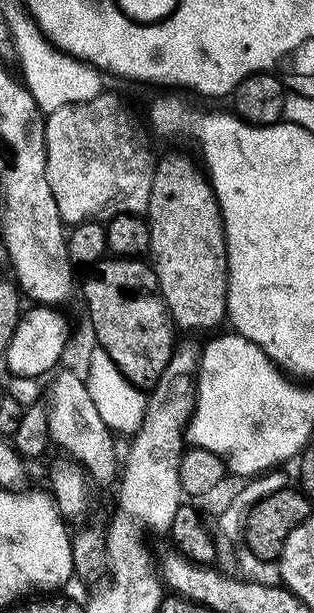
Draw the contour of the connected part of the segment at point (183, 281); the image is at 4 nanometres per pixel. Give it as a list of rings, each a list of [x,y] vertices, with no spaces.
[[[167,156],[164,158],[164,160],[160,159],[158,163],[155,165],[155,173],[153,174],[153,186],[149,190],[149,198],[147,199],[147,203],[145,205],[145,219],[147,222],[147,225],[149,226],[149,246],[151,247],[150,253],[149,253],[149,263],[152,268],[154,268],[155,273],[157,274],[157,282],[159,283],[158,286],[158,293],[160,296],[163,297],[163,301],[165,302],[165,306],[169,310],[169,314],[171,315],[171,320],[175,323],[176,329],[182,330],[183,328],[185,331],[184,333],[187,334],[199,334],[195,332],[207,332],[210,333],[212,330],[210,328],[215,328],[218,326],[219,323],[224,323],[225,317],[227,316],[227,243],[225,242],[225,234],[223,233],[223,219],[221,218],[221,210],[219,209],[219,203],[217,202],[215,198],[215,192],[212,191],[210,183],[204,177],[201,175],[200,169],[196,167],[194,168],[193,165],[190,164],[187,160],[178,160],[175,156]]]

